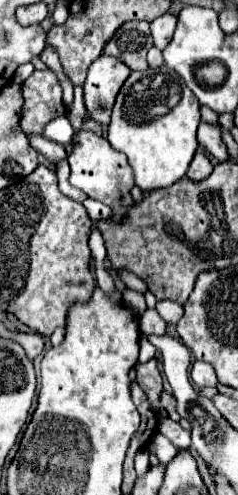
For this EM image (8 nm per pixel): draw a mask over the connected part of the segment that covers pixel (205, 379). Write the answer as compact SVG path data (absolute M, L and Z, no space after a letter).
M195 361L193 363L191 379L195 381L195 385L199 389L203 389L203 387L217 387L219 385L217 375L215 375L215 369L209 363L205 363L205 361Z

